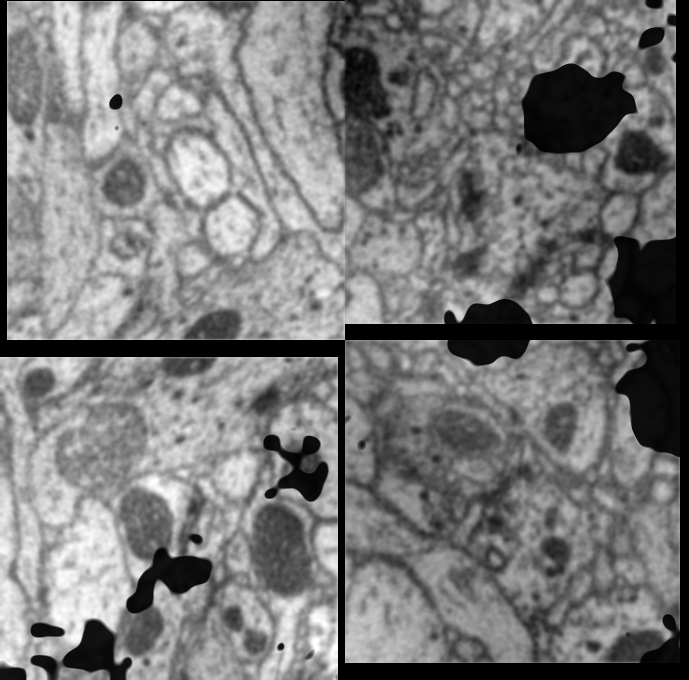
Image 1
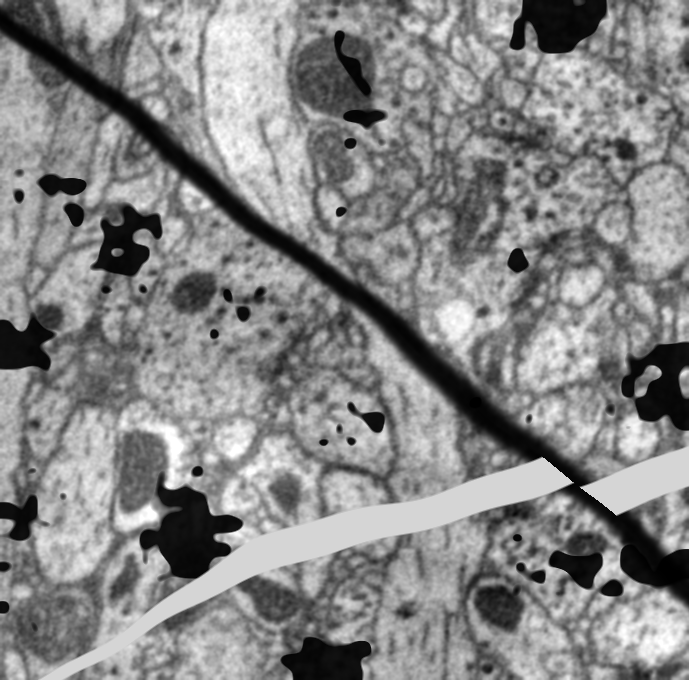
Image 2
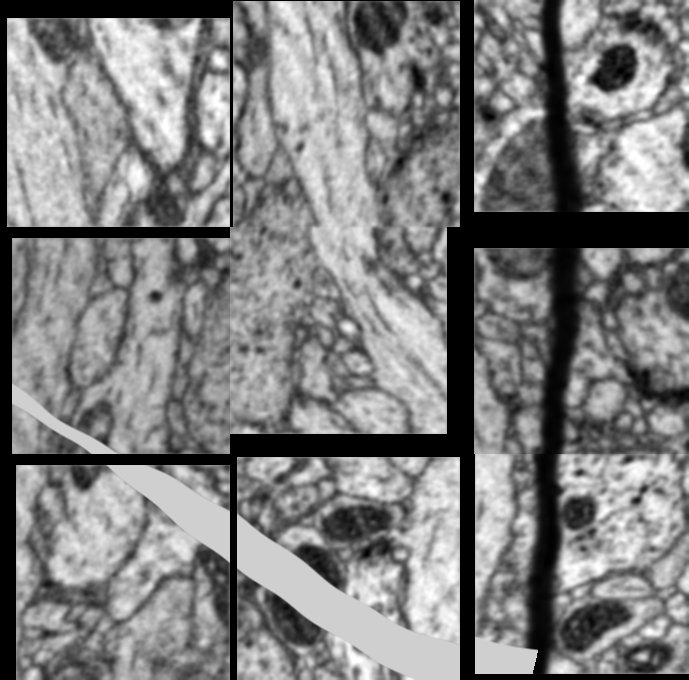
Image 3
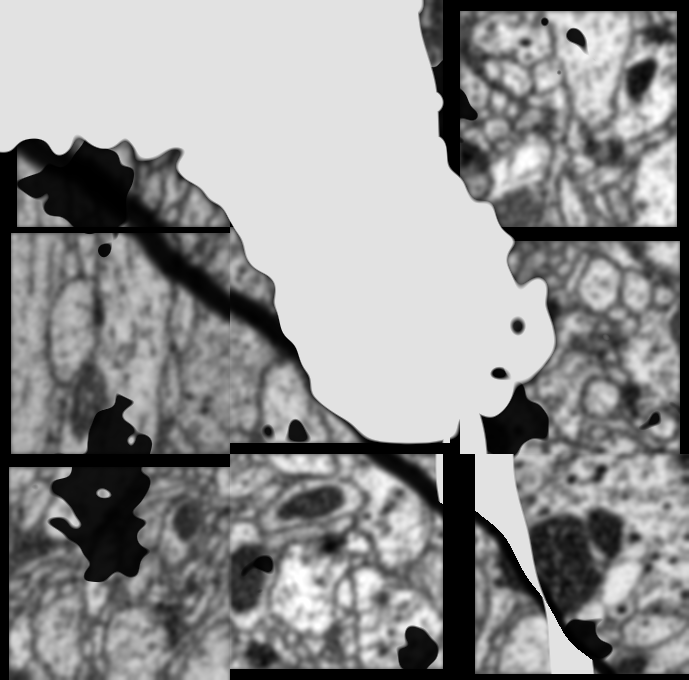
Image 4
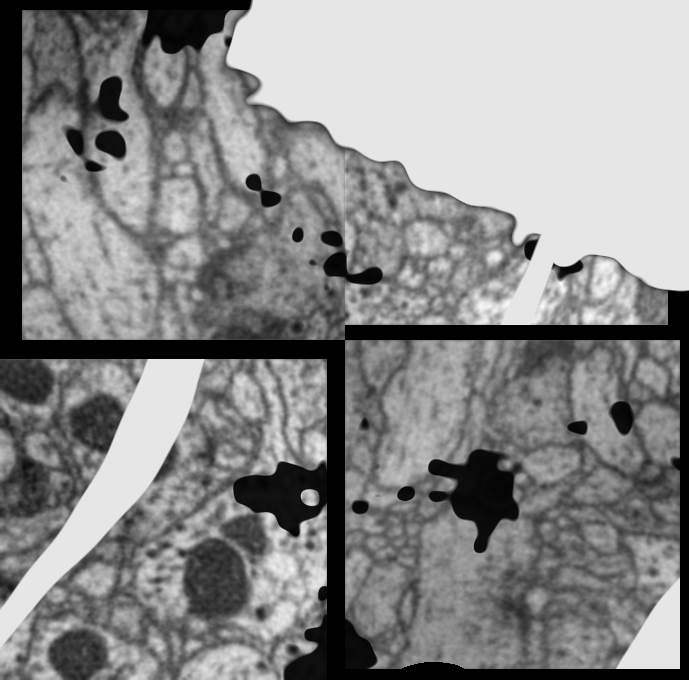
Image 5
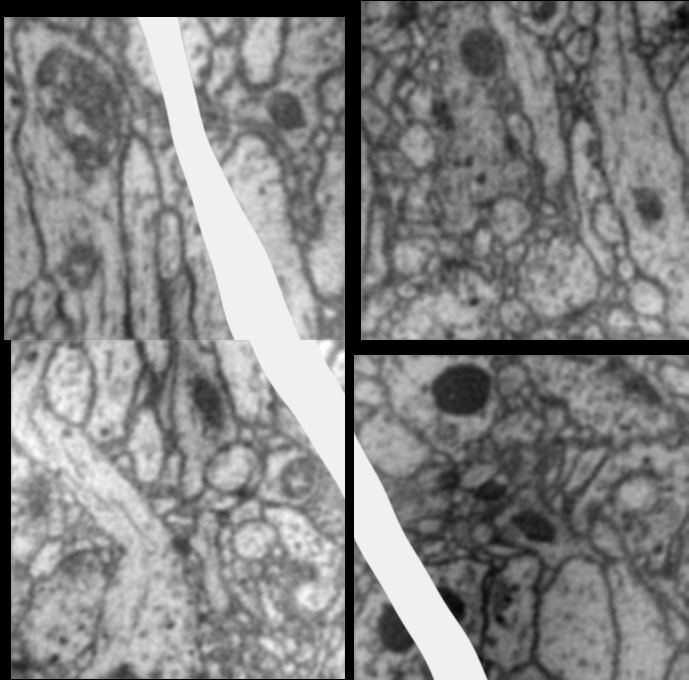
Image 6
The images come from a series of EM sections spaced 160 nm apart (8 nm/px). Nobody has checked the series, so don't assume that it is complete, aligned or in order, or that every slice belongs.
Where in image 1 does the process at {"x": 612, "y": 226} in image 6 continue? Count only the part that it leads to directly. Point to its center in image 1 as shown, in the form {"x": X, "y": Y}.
{"x": 578, "y": 289}

